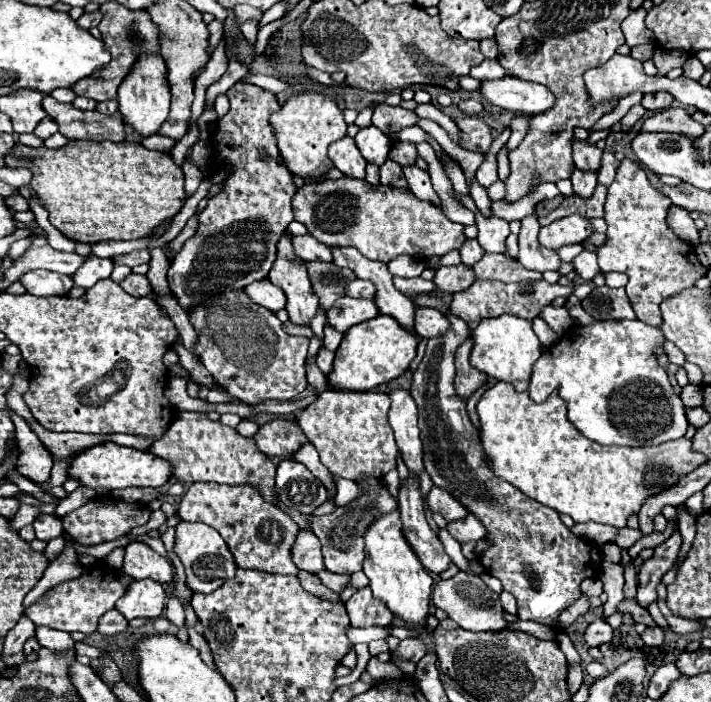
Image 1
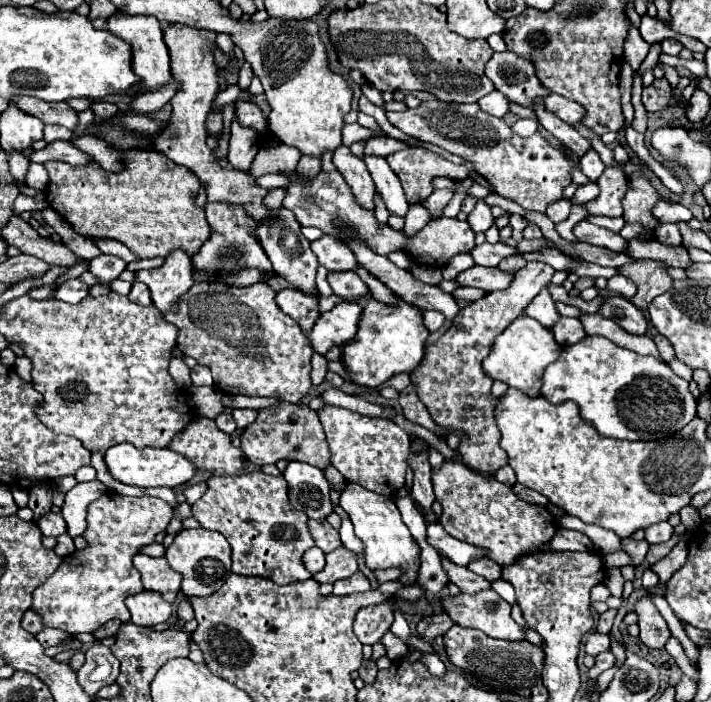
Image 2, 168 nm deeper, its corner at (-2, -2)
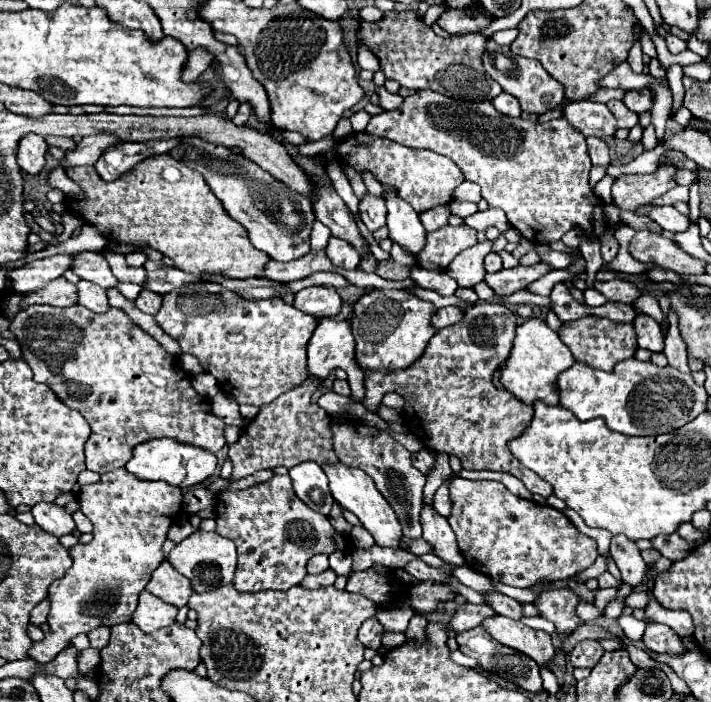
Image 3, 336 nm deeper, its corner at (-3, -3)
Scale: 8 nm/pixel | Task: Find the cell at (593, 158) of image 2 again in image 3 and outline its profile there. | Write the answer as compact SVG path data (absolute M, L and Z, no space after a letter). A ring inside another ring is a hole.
M588 137L588 155L592 159L594 167L608 167L610 165L610 155L608 155L608 147L602 139L598 137Z

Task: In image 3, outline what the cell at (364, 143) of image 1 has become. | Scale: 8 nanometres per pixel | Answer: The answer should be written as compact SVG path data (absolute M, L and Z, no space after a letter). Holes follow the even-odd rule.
M386 189L382 193L382 199L388 207L386 225L390 229L390 239L400 243L400 247L408 249L410 253L418 255L426 243L426 231L418 219L418 213L394 189Z

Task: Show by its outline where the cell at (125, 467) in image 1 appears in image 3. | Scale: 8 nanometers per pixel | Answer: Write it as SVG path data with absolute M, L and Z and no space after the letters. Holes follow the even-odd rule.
M156 439L156 441L146 441L146 443L136 445L132 449L132 459L124 467L126 471L130 471L134 477L142 481L166 481L174 487L190 489L194 485L204 483L208 477L216 473L216 457L210 451L204 451L186 443L176 443L170 439Z

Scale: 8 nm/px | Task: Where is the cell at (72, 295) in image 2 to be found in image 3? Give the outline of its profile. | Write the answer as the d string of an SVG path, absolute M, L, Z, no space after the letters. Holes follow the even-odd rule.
M78 281L78 305L94 311L94 313L104 313L108 311L108 299L106 299L106 291L102 287L98 287L96 283L88 283L88 281Z

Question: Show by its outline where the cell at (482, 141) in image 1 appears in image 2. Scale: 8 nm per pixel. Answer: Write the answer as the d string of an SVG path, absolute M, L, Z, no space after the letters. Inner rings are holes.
M429 100L421 102L417 108L409 108L403 112L387 112L389 122L399 128L403 134L417 138L427 144L435 144L451 154L457 154L471 162L481 178L485 178L491 186L491 190L507 200L517 202L523 210L529 212L545 212L549 204L557 202L563 198L563 190L571 184L571 162L579 164L579 156L571 152L569 148L553 148L545 136L535 132L533 136L517 136L513 134L511 126L507 126L501 118L495 118L491 114L485 114L479 104L449 104L449 102L439 102L439 100Z

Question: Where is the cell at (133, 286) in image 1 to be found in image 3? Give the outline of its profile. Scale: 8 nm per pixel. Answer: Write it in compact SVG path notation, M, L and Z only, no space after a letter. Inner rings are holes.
M142 289L142 293L138 295L138 299L134 301L136 307L144 313L150 313L150 315L156 315L156 311L160 309L160 303L162 303L162 295L156 295L154 291L148 291L148 289Z

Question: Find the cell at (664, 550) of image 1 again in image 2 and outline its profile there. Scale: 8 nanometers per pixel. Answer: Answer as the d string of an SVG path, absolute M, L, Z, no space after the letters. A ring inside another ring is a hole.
M649 594L639 598L635 612L639 614L639 628L641 628L639 638L641 638L641 642L647 648L663 648L667 644L667 640L671 638L671 632L669 632L667 622L659 614L659 610L657 610Z

